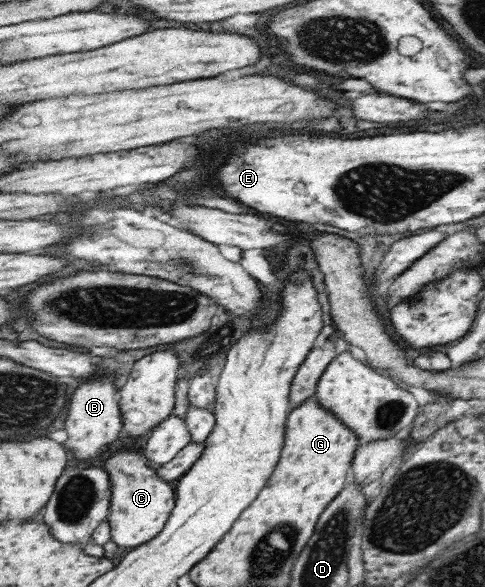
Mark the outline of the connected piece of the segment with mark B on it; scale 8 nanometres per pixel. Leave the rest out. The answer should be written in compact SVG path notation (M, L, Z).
M111 376L91 380L89 384L86 382L79 386L79 390L74 390L65 421L65 430L69 436L64 445L80 462L93 464L93 460L101 458L109 450L109 446L121 436L121 430L126 428L122 408L119 408L119 400L115 396L117 388Z

